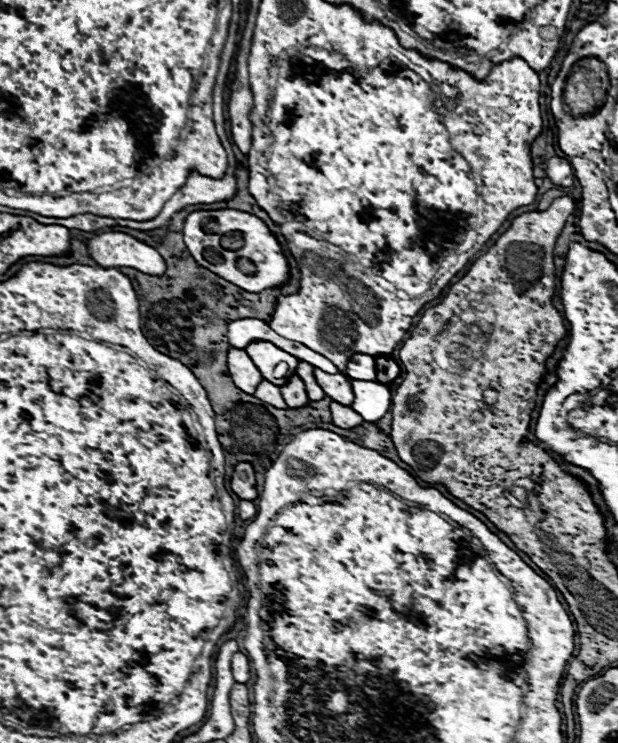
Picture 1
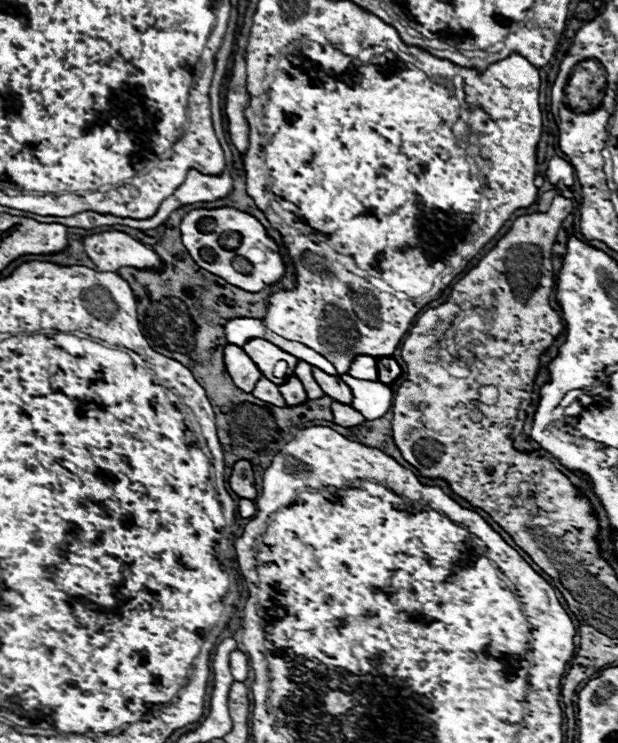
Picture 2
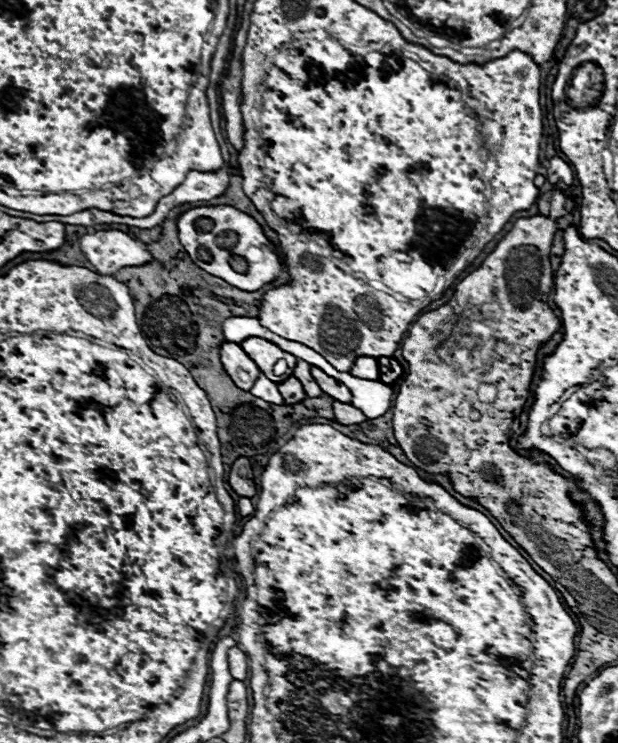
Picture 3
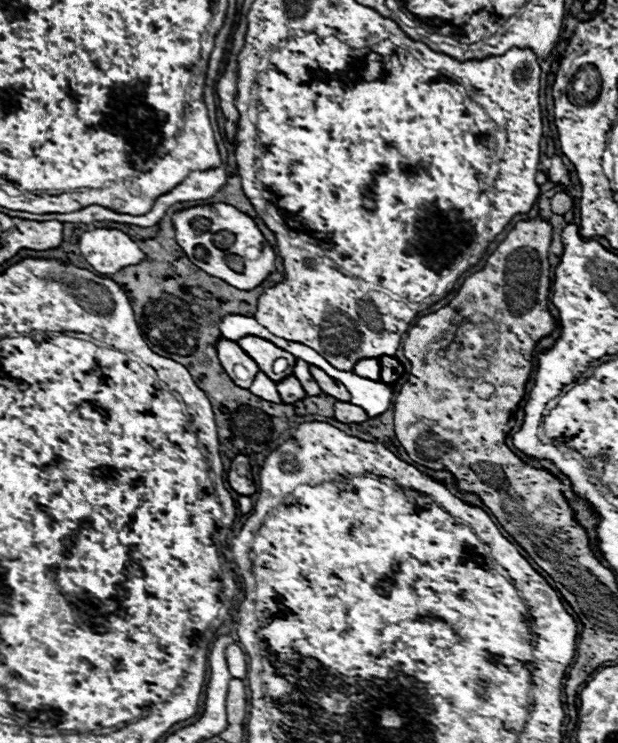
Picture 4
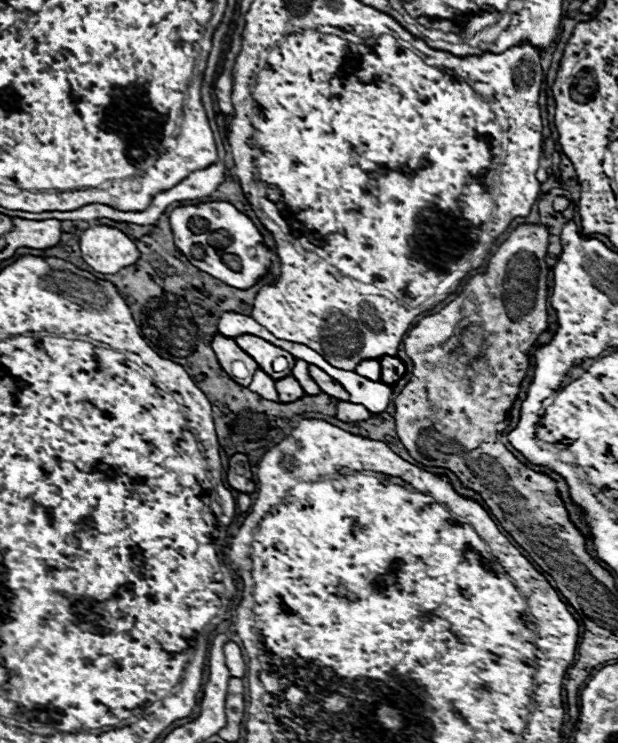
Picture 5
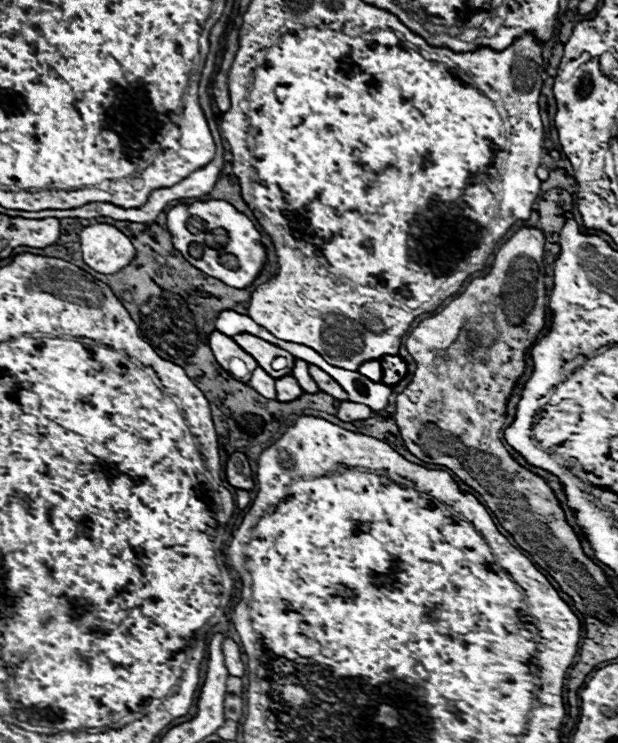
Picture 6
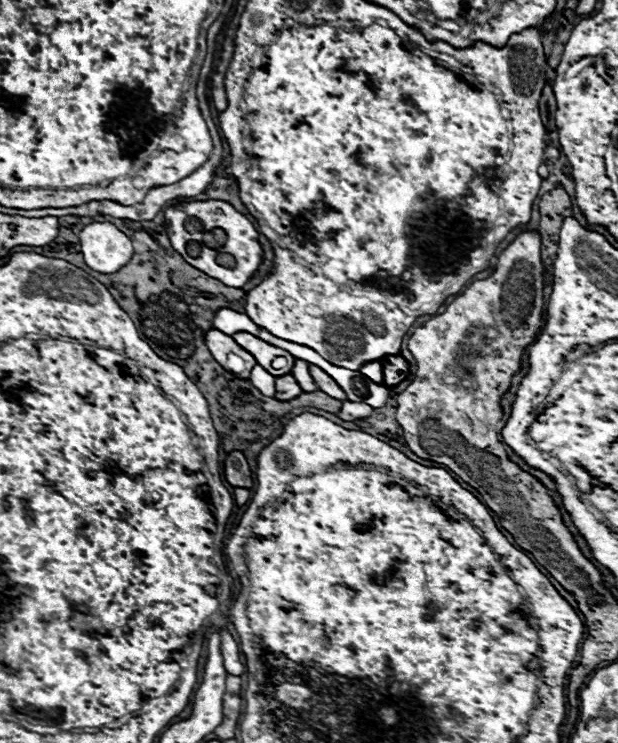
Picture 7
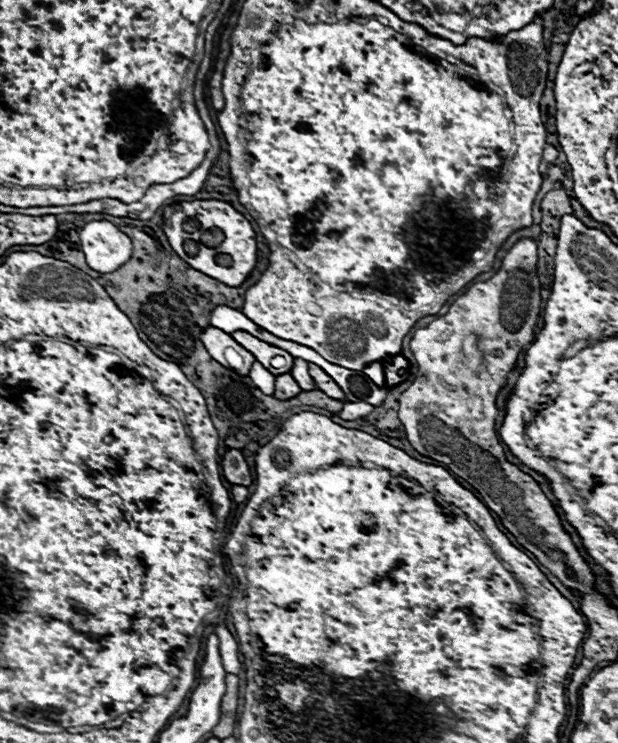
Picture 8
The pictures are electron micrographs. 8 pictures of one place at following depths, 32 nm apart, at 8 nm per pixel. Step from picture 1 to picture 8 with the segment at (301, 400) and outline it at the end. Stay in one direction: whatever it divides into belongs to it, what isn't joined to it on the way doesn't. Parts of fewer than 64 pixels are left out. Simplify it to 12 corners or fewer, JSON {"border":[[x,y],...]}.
{"border":[[290,374],[276,378],[276,398],[286,400],[302,392]]}

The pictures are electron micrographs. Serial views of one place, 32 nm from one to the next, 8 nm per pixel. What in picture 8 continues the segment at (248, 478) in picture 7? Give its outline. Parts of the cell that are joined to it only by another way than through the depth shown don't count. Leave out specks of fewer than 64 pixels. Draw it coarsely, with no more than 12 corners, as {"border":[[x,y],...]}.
{"border":[[228,450],[222,472],[230,484],[250,486],[252,474],[240,450]]}

